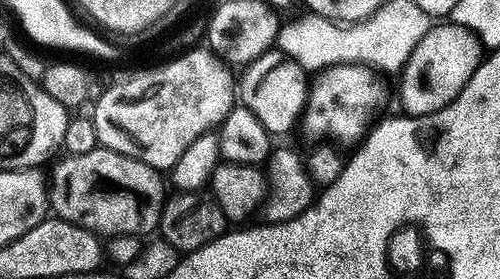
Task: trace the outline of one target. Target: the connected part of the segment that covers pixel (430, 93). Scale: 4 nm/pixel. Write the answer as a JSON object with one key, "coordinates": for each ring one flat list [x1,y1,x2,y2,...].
{"coordinates":[[453,21,435,23,438,24,431,31,423,30,417,36,418,44,402,64,402,84,398,91,402,94,401,110,409,116,431,115,441,107,447,107,461,93,460,85,465,85,470,79,484,55,482,44,470,28,461,27]]}

